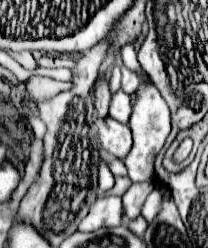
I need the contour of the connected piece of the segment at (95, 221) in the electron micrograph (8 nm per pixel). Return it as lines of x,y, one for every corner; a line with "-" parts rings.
100,198
92,204
88,216
82,220
78,230
94,232
102,226
118,226
122,222
122,202
120,198

